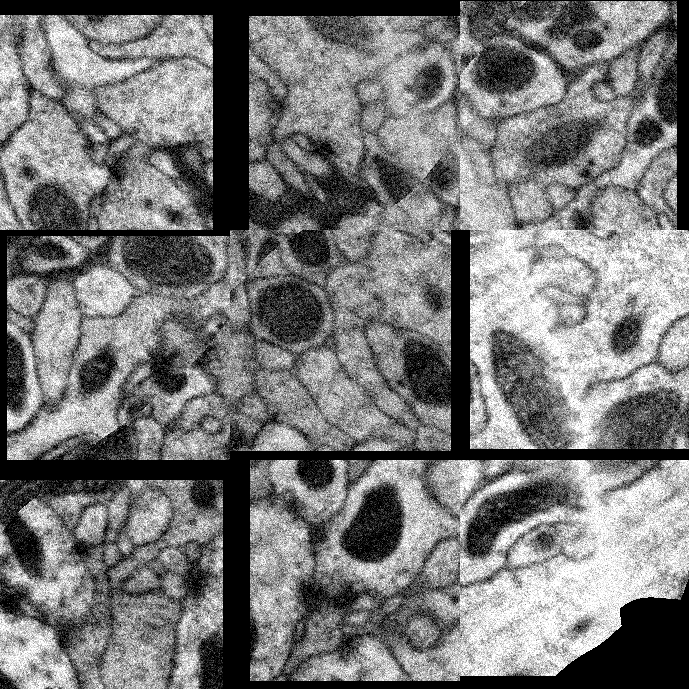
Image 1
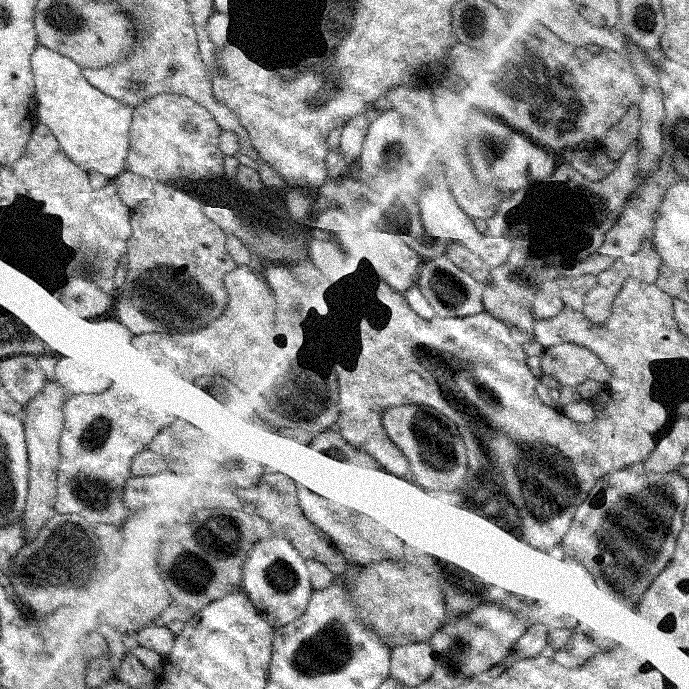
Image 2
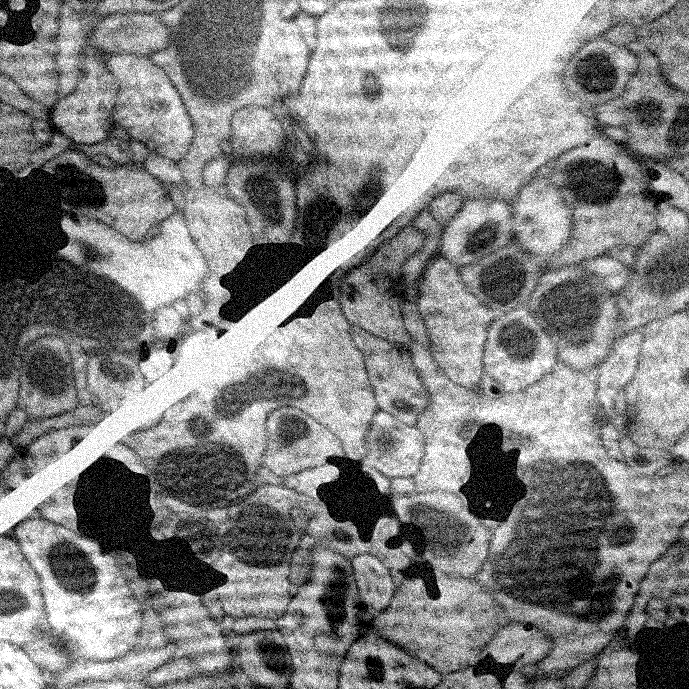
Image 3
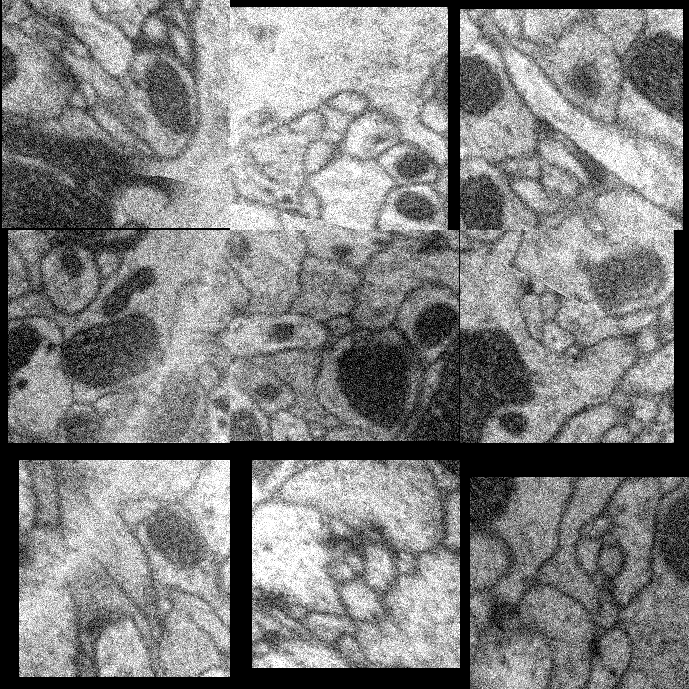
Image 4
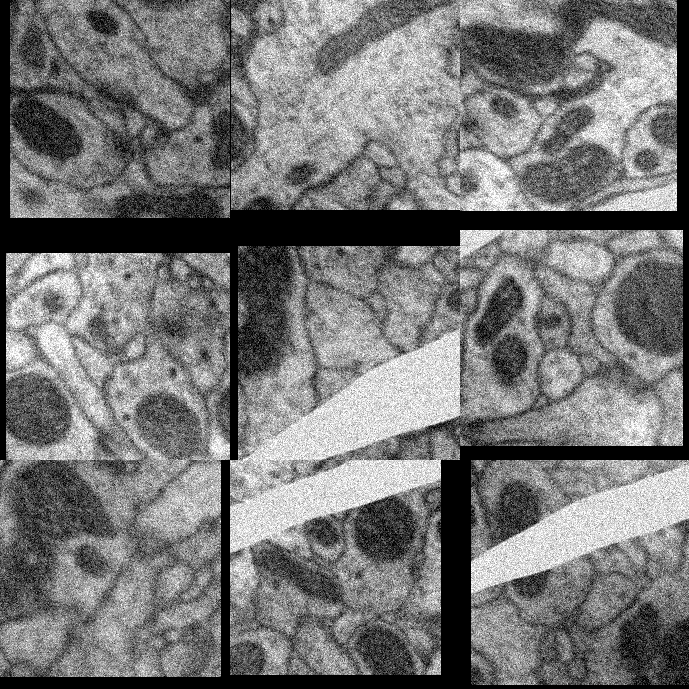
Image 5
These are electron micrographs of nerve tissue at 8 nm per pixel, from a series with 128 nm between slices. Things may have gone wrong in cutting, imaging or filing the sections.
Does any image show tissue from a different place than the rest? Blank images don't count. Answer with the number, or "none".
none

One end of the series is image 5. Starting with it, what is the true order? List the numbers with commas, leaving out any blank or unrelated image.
5, 4, 3, 2, 1

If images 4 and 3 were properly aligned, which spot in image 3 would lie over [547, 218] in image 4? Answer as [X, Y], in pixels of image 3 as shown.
[660, 309]

